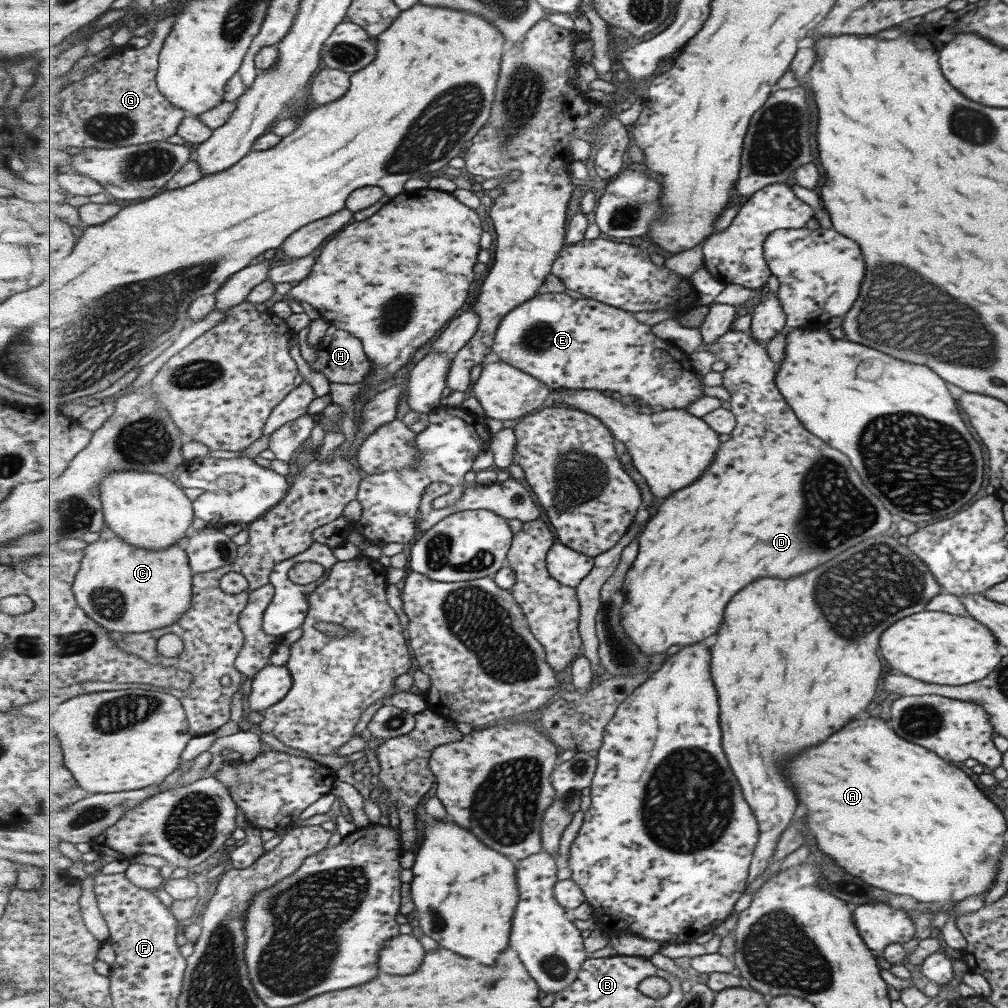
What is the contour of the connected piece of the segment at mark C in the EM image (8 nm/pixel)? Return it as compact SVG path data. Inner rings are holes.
M191 529L187 538L167 550L145 550L115 538L91 542L84 548L80 571L74 582L79 606L100 626L120 634L147 633L176 624L194 601L194 570L186 542L201 531Z

